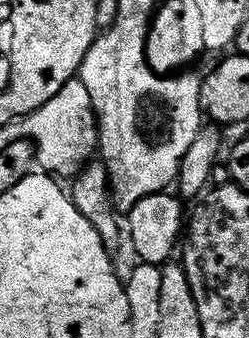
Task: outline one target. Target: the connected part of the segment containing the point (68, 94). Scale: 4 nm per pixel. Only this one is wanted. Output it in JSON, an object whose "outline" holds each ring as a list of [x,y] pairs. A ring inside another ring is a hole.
{"outline":[[[78,77],[70,80],[45,107],[24,118],[22,125],[22,136],[35,147],[38,168],[56,178],[64,179],[71,169],[75,171],[88,164],[98,152],[98,121],[93,99],[89,99],[89,91]]]}

